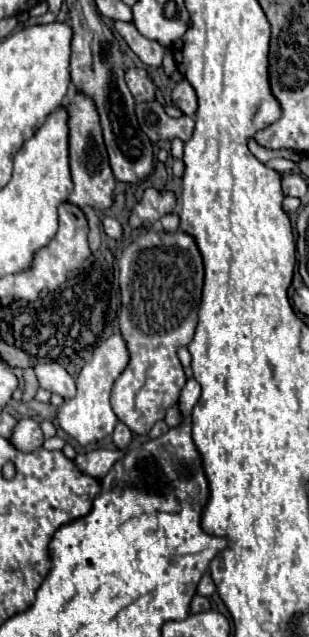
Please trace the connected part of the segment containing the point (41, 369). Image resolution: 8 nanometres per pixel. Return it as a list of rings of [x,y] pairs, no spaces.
[[[56,362],[36,364],[34,372],[44,390],[52,394],[60,394],[64,400],[70,400],[72,396],[76,396],[76,382],[60,364]]]

